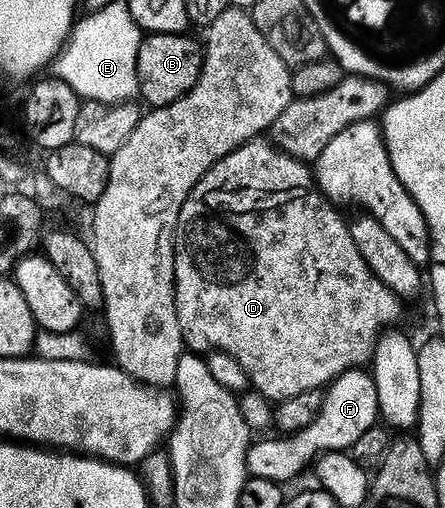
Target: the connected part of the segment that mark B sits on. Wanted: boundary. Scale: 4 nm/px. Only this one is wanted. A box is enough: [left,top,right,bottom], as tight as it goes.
[136,32,204,107]

